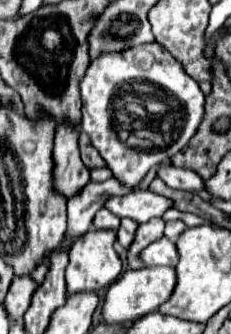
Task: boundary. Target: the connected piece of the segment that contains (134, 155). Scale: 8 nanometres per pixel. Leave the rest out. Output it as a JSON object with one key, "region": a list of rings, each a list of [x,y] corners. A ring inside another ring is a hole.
{"region":[[[158,42],[134,46],[122,52],[102,52],[90,60],[80,82],[82,122],[86,132],[106,160],[114,178],[136,186],[146,172],[170,160],[198,132],[204,118],[204,94],[184,66]],[[132,106],[142,106],[144,116],[136,118]],[[158,122],[158,128],[154,128]]]}

